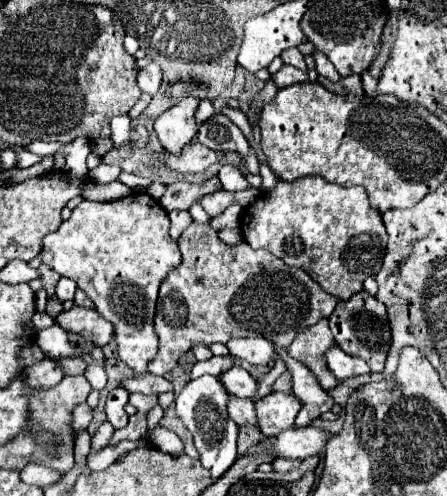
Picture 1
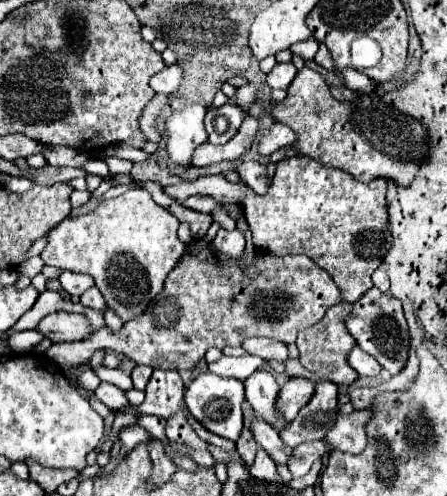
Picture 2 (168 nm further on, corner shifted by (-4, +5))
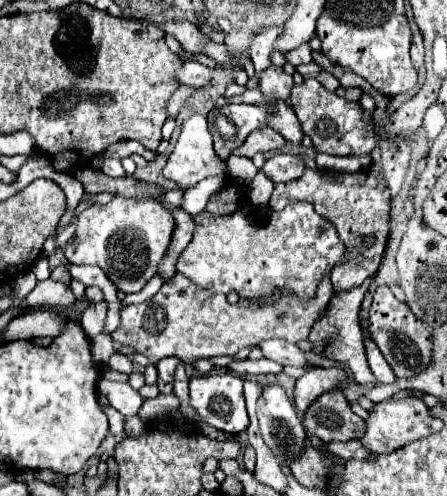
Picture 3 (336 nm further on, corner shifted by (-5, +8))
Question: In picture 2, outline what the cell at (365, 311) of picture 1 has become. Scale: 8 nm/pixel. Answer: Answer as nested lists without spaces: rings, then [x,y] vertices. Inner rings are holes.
[[[372,287],[370,291],[364,293],[364,297],[360,297],[360,301],[354,303],[354,311],[346,319],[346,327],[356,339],[356,343],[366,353],[370,353],[376,361],[380,361],[390,375],[398,375],[404,369],[408,361],[408,351],[410,351],[410,335],[404,319],[402,303],[398,299]]]

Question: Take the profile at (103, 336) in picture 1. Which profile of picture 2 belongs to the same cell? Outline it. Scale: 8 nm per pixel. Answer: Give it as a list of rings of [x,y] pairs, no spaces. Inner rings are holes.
[[[58,311],[46,315],[38,323],[36,331],[40,331],[52,343],[58,343],[58,341],[82,341],[92,333],[92,327],[88,319],[80,313]]]

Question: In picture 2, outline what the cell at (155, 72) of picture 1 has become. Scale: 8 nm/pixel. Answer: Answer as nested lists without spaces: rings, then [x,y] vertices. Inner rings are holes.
[[[170,65],[166,67],[164,71],[156,73],[152,79],[150,79],[150,87],[156,91],[156,93],[166,93],[166,95],[172,95],[178,91],[178,87],[182,85],[182,67],[180,65]]]

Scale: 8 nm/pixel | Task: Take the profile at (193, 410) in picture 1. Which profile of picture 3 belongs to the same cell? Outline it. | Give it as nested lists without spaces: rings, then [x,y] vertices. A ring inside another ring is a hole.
[[[232,373],[195,376],[189,382],[189,402],[197,410],[197,414],[211,424],[213,428],[227,432],[227,434],[239,434],[249,426],[245,400],[243,400],[243,378]]]

